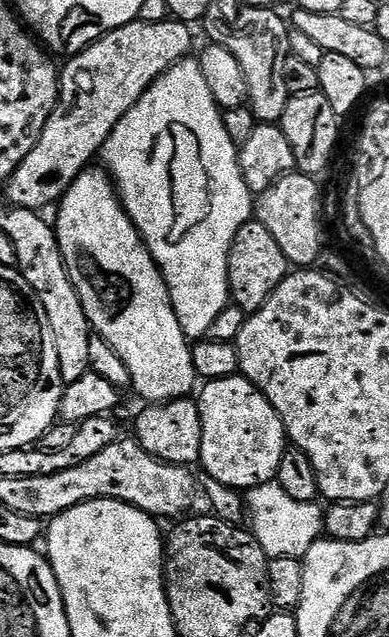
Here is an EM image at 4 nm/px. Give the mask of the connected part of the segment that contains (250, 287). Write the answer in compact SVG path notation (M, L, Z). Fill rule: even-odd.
M252 221L237 229L237 237L233 237L227 258L227 289L234 306L236 303L243 313L260 311L288 273L289 264L285 253L281 253L281 245L277 245L273 233L269 233L265 225Z

